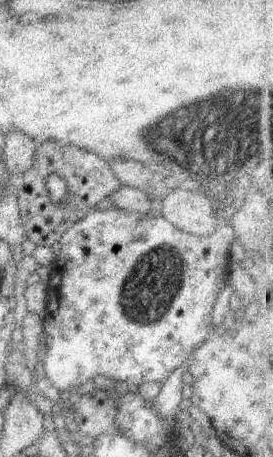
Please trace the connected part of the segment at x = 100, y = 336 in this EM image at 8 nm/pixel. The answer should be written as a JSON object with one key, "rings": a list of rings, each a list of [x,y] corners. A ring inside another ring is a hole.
{"rings":[[[112,207],[108,210],[94,208],[82,220],[75,222],[59,239],[61,249],[54,265],[50,268],[50,278],[47,283],[48,304],[44,321],[43,341],[46,344],[46,354],[41,360],[41,369],[45,380],[49,381],[59,391],[75,393],[79,385],[101,374],[106,377],[108,383],[114,381],[125,381],[129,385],[143,385],[143,383],[161,383],[178,368],[187,362],[192,351],[214,334],[214,326],[211,323],[213,305],[221,289],[225,287],[227,271],[229,271],[229,255],[235,235],[230,224],[220,224],[219,228],[208,236],[196,236],[177,229],[171,225],[162,215],[143,214],[137,212],[126,212],[124,209]]]}

